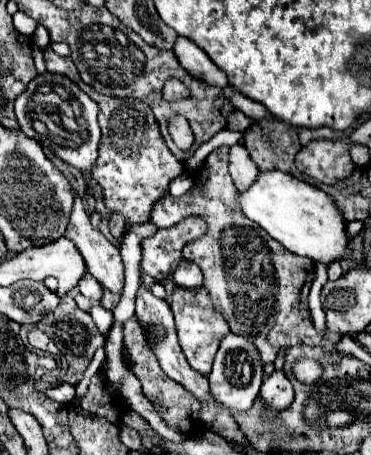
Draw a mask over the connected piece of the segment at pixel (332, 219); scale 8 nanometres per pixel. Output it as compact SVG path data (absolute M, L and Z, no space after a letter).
M280 170L260 172L258 180L250 186L248 192L242 192L238 198L242 212L262 226L274 240L278 240L292 254L314 260L314 264L332 264L350 258L348 238L346 238L346 220L336 206L336 202L318 190L316 186L284 174Z

